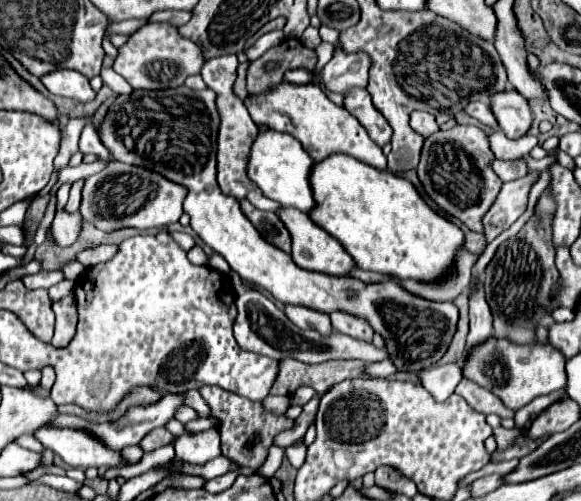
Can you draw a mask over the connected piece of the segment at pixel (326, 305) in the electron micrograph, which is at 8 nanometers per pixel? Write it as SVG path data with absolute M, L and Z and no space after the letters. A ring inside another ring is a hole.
M186 85L176 89L162 89L162 91L132 91L130 95L118 95L100 129L102 143L110 149L116 161L146 167L158 171L160 175L168 177L174 183L182 183L188 187L188 195L184 199L184 211L190 215L190 227L200 235L200 239L210 245L216 253L220 253L232 271L236 271L244 281L254 283L266 289L276 301L280 303L296 303L304 307L312 307L314 311L332 313L344 311L356 317L362 317L370 323L370 327L384 337L386 351L390 361L398 371L422 371L442 359L448 351L448 345L456 333L458 323L458 307L452 301L428 301L420 295L414 295L400 287L396 281L380 281L380 283L364 283L356 277L332 277L326 273L316 273L298 267L292 257L278 247L266 243L260 233L252 227L246 215L240 209L238 199L224 195L216 183L216 137L220 127L220 113L216 113L216 93L212 89L192 91Z

